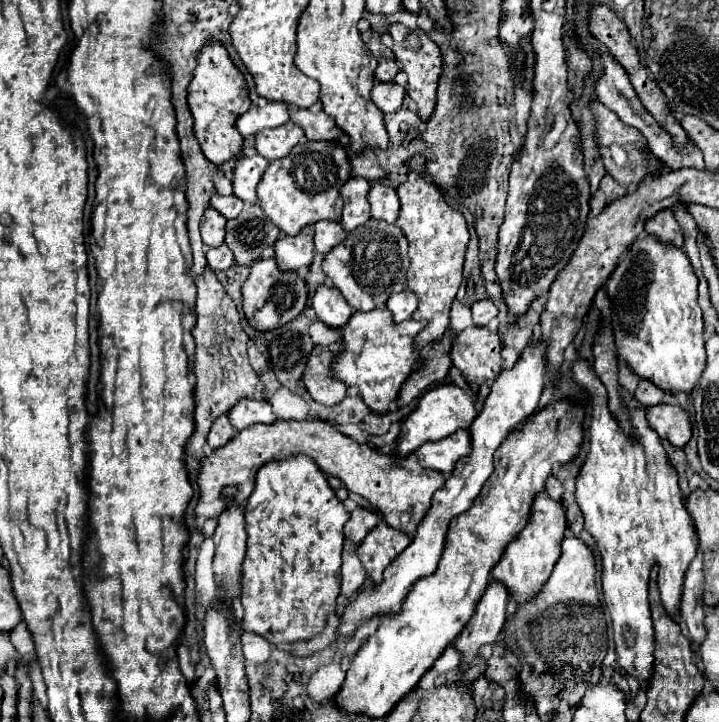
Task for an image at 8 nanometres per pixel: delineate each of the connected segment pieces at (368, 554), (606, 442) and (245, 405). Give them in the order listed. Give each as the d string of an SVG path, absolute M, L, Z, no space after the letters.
M381 521L359 545L357 555L367 571L367 575L373 579L373 583L381 583L383 569L411 543L411 539L389 527L385 521Z
M577 359L573 375L575 381L589 391L593 403L589 425L591 449L577 475L575 497L585 517L585 529L597 539L603 557L603 597L613 621L617 663L647 687L653 677L655 651L655 629L647 599L649 571L653 565L659 565L661 599L669 617L675 619L681 607L685 571L697 553L697 533L681 499L677 473L667 461L659 435L647 425L643 407L635 403L631 393L621 389L637 431L635 441L631 441L623 435L621 427L617 427L617 421L613 421L607 407L607 391L589 363Z
M241 399L231 411L229 411L231 423L241 431L247 429L249 425L255 423L273 423L277 417L273 415L273 409L269 401L251 401L251 399Z

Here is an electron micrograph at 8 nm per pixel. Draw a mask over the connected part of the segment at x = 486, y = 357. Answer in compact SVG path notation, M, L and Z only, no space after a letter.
M469 327L461 331L451 349L451 359L463 371L469 385L493 383L501 373L501 335L487 327Z

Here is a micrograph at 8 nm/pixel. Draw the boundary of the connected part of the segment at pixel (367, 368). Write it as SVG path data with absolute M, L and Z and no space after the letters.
M373 309L369 313L355 313L343 333L343 353L333 361L333 377L341 379L349 387L357 387L365 405L377 413L385 415L393 401L397 401L401 385L407 377L421 367L419 353L413 347L415 335L423 329L423 321L395 323L389 309Z

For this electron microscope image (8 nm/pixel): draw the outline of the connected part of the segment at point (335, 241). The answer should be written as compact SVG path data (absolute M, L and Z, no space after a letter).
M317 221L313 229L315 229L315 249L323 255L329 253L335 245L339 245L347 237L339 221Z

